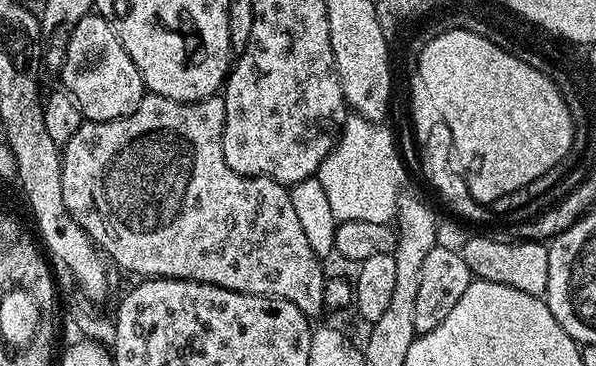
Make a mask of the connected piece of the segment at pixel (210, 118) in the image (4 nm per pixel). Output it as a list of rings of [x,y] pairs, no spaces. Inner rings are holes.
[[[146,92],[139,107],[131,111],[131,115],[111,119],[110,121],[85,121],[75,135],[63,147],[61,154],[61,182],[63,183],[63,203],[69,214],[87,231],[93,244],[105,254],[114,266],[126,269],[129,273],[138,273],[141,279],[150,277],[183,277],[191,281],[202,281],[208,285],[221,285],[236,293],[250,293],[264,297],[287,299],[287,303],[295,303],[305,316],[316,319],[323,313],[325,304],[326,270],[321,270],[322,258],[311,251],[311,243],[307,243],[307,234],[291,207],[289,190],[270,177],[244,177],[231,167],[227,167],[227,159],[223,159],[223,127],[225,126],[224,96],[214,95],[201,101],[176,101],[167,99],[158,93]]]

